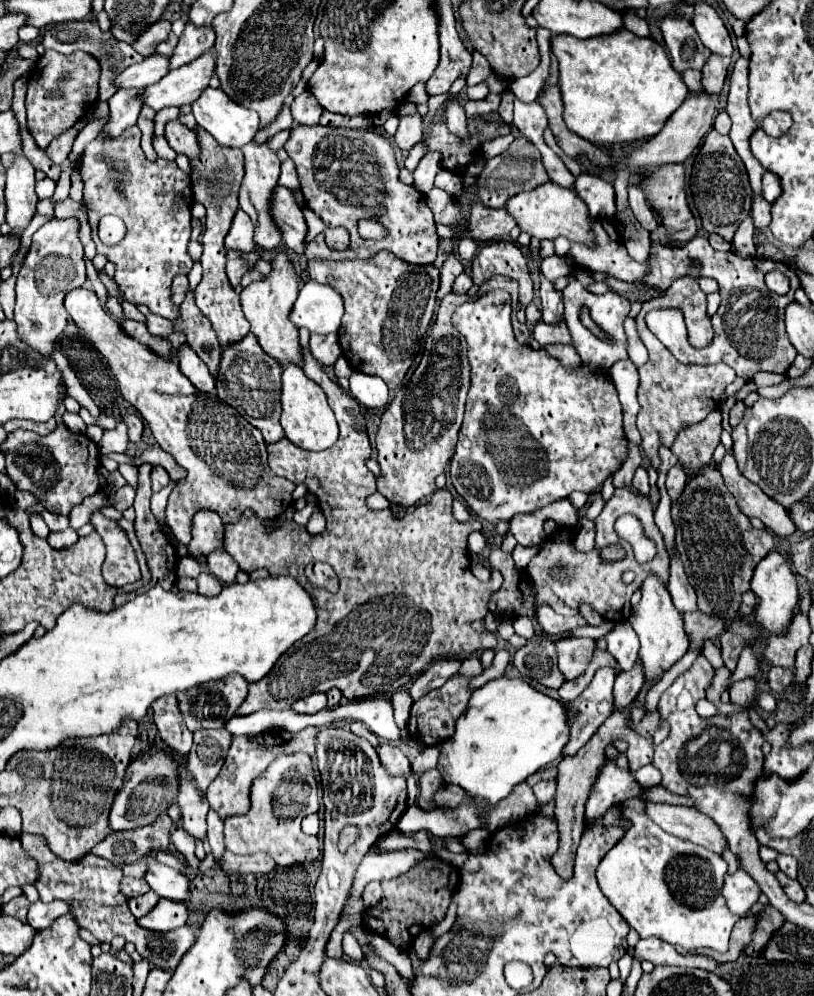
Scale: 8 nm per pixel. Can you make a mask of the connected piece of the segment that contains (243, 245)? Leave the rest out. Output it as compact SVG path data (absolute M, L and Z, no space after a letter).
M241 209L235 213L233 225L229 229L229 249L241 251L241 253L251 253L257 249L257 245L253 243L251 219Z

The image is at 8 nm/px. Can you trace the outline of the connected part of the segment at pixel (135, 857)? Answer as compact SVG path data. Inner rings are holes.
M161 813L155 823L129 829L129 831L113 831L109 833L97 847L93 847L93 855L101 855L101 859L109 859L115 865L121 863L137 863L151 851L165 851L169 847L173 821L167 813Z

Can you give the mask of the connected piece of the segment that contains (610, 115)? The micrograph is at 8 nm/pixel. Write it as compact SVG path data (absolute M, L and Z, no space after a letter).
M631 31L593 39L555 35L551 47L559 61L565 123L575 135L601 149L643 143L655 137L669 115L689 95L687 85L673 69L665 49L653 39L641 39Z

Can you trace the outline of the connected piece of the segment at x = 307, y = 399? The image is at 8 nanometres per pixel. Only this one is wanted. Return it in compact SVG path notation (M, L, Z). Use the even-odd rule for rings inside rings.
M289 365L283 369L283 387L281 387L281 427L285 431L285 437L307 451L323 451L329 449L329 445L333 445L337 441L339 429L337 429L337 421L333 415L333 409L329 407L325 393L321 391L321 387L317 387L317 383L309 381L309 377L303 373L301 367L297 365Z

